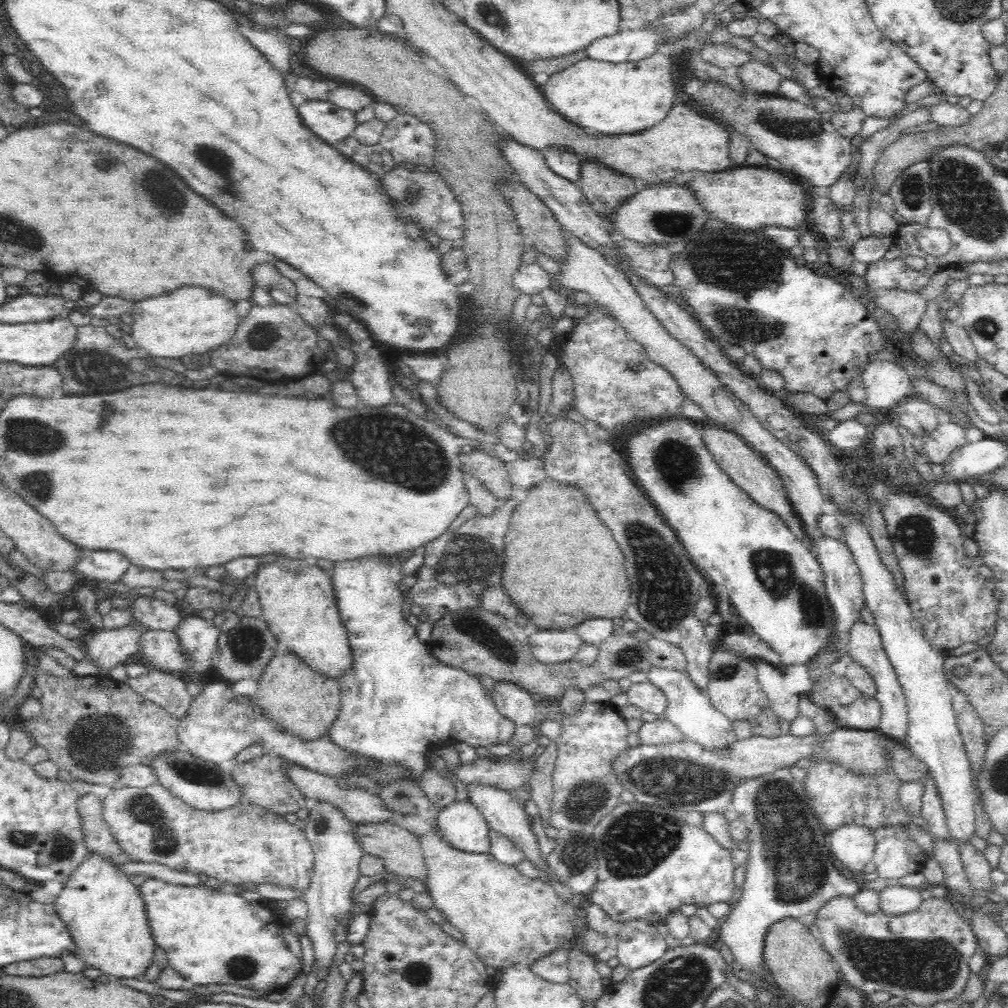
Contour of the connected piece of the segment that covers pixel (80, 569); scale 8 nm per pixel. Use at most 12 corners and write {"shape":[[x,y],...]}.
{"shape":[[119,552],[85,553],[72,568],[80,578],[118,582],[131,562]]}

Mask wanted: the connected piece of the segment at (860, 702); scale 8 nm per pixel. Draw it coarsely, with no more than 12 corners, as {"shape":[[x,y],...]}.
{"shape":[[861,696],[834,712],[842,729],[875,731],[881,712],[876,699]]}

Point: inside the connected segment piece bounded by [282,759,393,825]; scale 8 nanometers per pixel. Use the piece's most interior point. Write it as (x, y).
(359, 806)

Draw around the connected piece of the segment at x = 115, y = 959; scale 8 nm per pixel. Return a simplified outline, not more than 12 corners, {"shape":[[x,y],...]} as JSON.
{"shape":[[90,854],[54,907],[75,958],[143,978],[156,943],[139,888]]}

